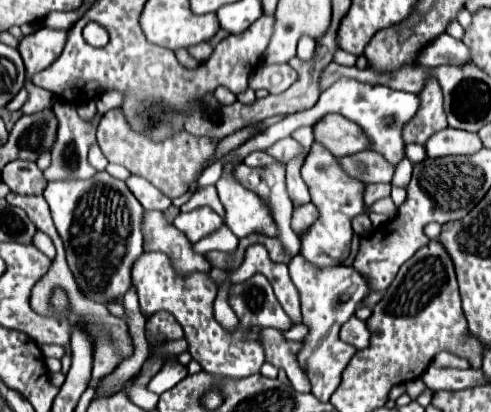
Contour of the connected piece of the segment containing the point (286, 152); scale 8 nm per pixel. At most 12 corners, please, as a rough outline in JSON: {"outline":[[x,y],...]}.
{"outline":[[284,138],[266,150],[284,164],[308,154],[294,138]]}

